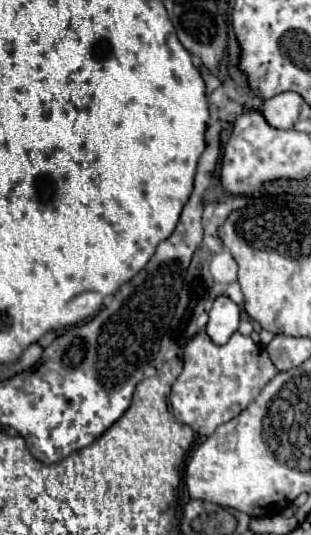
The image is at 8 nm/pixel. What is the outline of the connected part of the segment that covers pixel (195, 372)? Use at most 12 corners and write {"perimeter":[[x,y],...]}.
{"perimeter":[[240,332],[186,344],[176,420],[210,436],[278,374]]}

